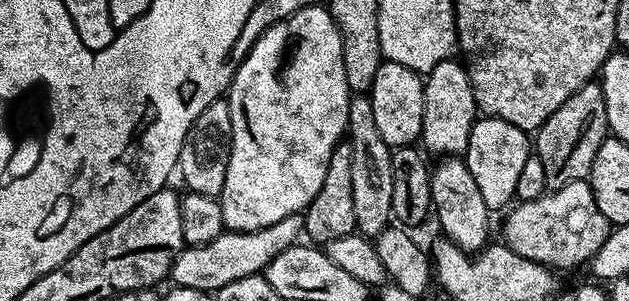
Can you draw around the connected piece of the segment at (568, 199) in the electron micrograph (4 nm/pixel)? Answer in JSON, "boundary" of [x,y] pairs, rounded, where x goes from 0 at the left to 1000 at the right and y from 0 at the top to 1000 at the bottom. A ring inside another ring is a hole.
{"boundary":[[[933,601],[900,611],[900,625],[866,638],[860,658],[827,671],[816,681],[806,711],[800,814],[836,864],[859,870],[886,900],[909,897],[927,870],[928,880],[940,874],[951,824],[957,824],[967,794],[970,761],[963,718],[957,718],[957,704],[951,704],[951,678],[944,678],[944,638]]]}

